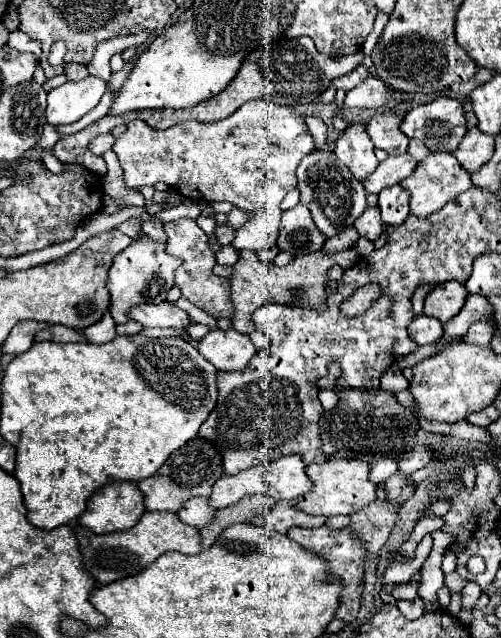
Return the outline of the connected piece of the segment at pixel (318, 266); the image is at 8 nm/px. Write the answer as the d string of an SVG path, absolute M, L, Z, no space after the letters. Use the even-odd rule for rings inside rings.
M355 248L343 250L339 254L325 254L325 252L311 252L305 256L293 258L287 266L279 268L273 264L263 264L257 260L257 254L251 250L243 250L239 262L233 268L231 274L231 292L233 292L233 306L235 306L235 316L233 316L233 328L241 332L241 316L247 316L249 320L257 308L265 302L275 302L275 304L285 304L285 306L295 306L295 308L313 308L315 312L321 312L327 308L327 298L325 298L325 286L329 282L327 270L335 264L355 264L357 252ZM273 288L281 288L281 294L273 294Z

